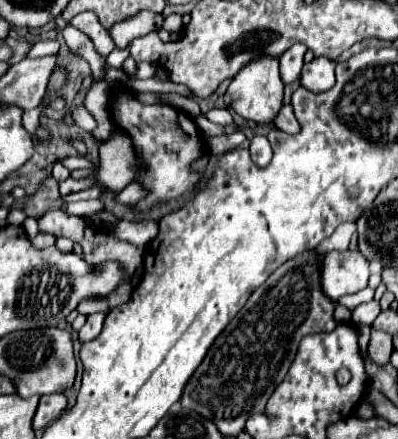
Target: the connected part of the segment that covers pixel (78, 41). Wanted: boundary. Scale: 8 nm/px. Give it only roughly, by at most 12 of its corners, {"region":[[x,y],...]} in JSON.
{"region":[[67,26],[61,34],[69,50],[89,62],[95,80],[103,80],[105,60],[91,38]]}

